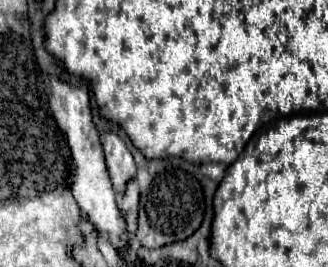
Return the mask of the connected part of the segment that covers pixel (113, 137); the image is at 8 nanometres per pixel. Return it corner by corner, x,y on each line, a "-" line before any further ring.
115,132
103,134
103,150
105,150
105,162
107,162
113,188
115,192
123,194
127,180
135,176
135,160
127,150
125,142

